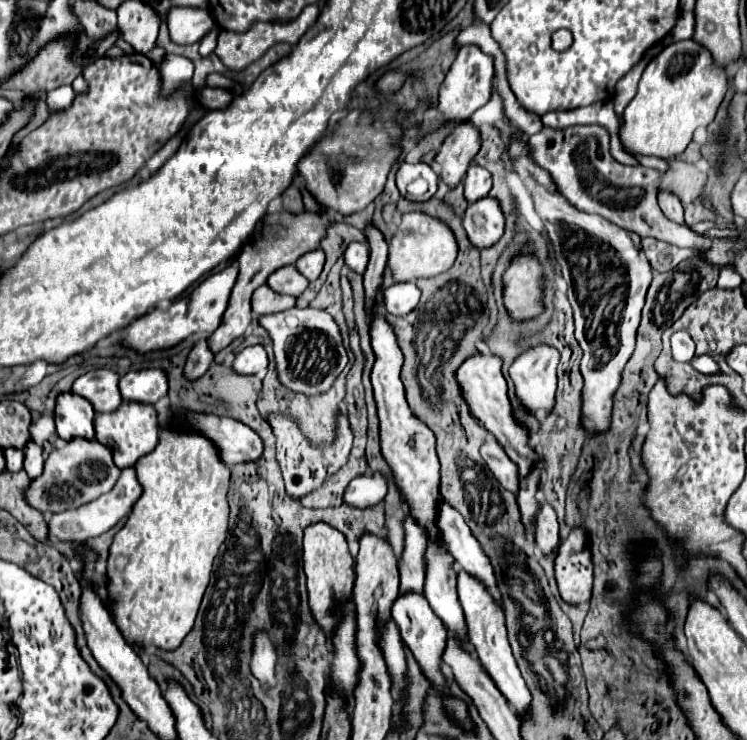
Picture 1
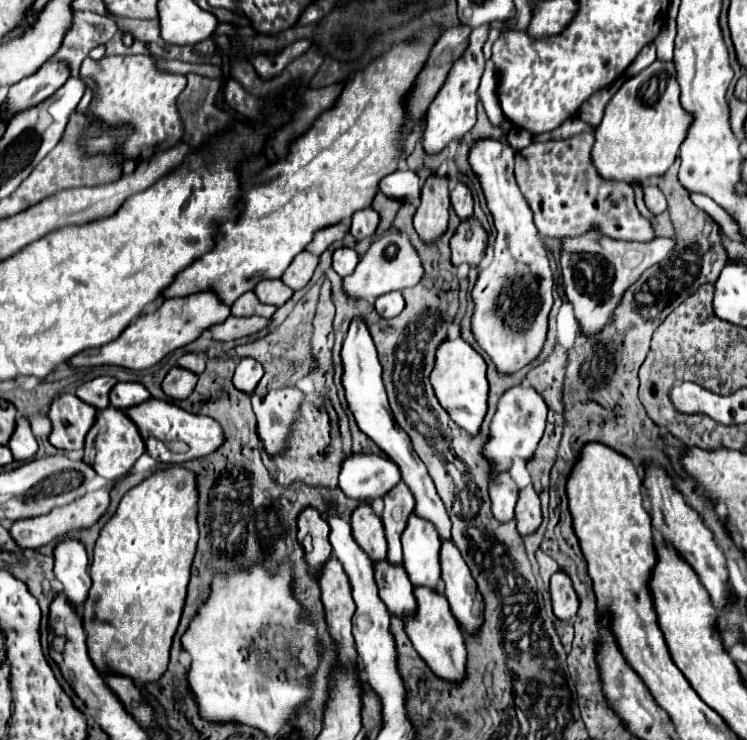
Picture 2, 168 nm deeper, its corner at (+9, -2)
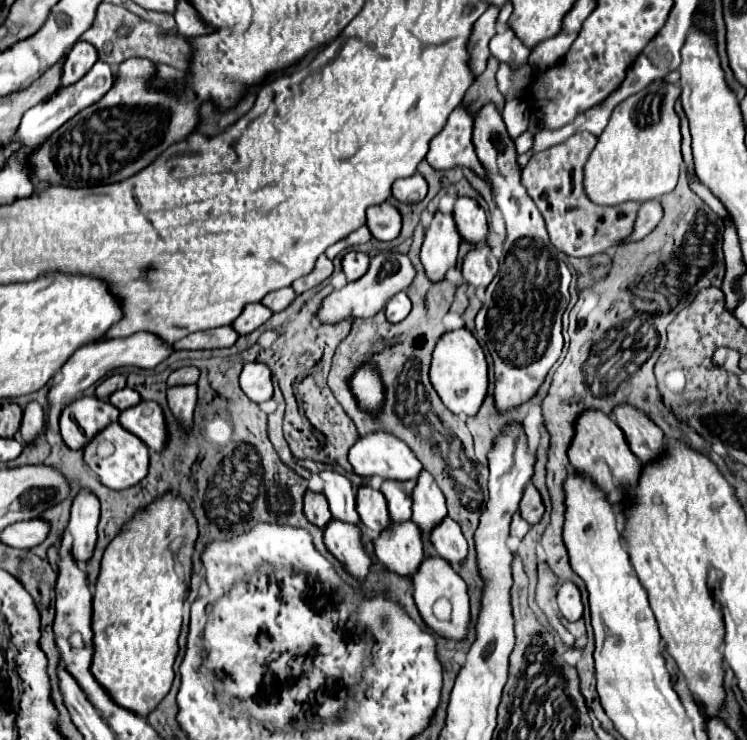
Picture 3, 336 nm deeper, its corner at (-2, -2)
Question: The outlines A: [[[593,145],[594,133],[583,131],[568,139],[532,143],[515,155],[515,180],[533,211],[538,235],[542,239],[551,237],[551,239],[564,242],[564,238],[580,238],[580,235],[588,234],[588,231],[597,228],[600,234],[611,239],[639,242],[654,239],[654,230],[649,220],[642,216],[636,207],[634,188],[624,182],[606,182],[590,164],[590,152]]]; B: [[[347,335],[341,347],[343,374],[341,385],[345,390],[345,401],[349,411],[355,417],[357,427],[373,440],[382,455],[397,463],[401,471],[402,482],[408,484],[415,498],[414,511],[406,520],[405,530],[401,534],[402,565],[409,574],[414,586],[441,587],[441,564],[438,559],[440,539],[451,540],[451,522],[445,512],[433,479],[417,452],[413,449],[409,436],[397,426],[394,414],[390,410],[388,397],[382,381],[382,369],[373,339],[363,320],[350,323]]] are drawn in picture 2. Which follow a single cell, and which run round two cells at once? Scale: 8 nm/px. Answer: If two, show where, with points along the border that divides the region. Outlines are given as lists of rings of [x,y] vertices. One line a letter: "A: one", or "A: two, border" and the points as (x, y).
A: one
B: two, border (414, 509), (418, 515), (426, 518), (434, 526), (440, 538)

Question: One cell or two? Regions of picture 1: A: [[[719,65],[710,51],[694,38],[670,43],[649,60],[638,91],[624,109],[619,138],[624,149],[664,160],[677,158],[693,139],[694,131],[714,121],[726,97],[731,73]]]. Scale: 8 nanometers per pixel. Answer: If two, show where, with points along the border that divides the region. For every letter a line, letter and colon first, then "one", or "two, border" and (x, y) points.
A: one

